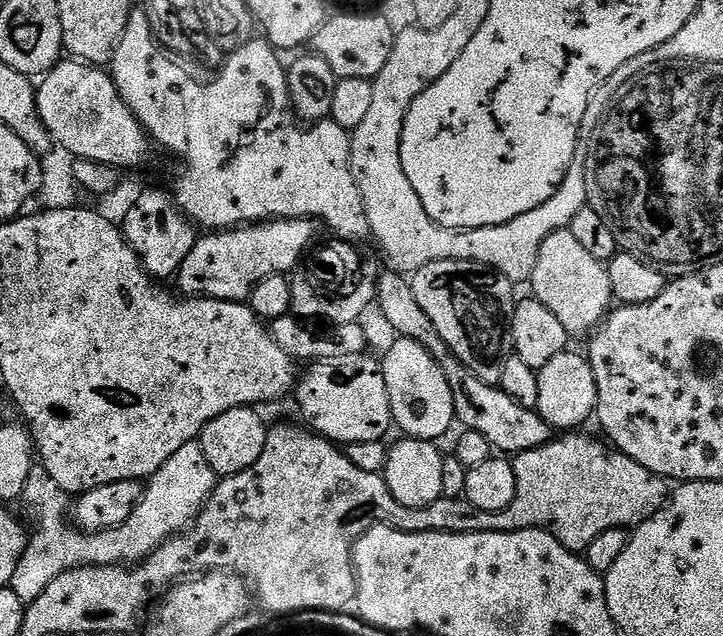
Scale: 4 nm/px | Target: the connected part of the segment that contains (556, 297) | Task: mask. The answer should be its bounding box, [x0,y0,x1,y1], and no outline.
[530,230,614,337]

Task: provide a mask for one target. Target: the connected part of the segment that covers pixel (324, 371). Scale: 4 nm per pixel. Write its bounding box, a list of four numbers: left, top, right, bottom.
[294,354,393,446]

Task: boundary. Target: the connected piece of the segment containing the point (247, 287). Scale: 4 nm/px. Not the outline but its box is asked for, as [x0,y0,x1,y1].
[174,220,316,301]

